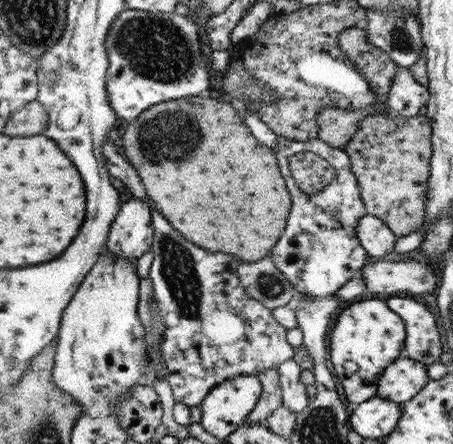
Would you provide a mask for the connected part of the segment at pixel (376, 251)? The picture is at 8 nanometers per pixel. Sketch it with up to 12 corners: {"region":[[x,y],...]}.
{"region":[[366,214],[356,239],[372,260],[393,252],[396,234]]}

